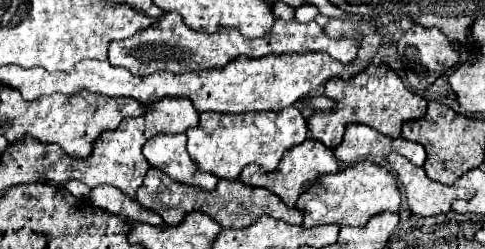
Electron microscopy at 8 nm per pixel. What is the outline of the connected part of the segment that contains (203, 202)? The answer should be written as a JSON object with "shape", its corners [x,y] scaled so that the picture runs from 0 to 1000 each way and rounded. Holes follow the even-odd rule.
{"shape":[[[307,679],[307,695],[303,695],[291,759],[282,767],[278,799],[291,823],[307,831],[311,847],[324,847],[340,880],[340,896],[348,896],[348,904],[369,904],[386,871],[386,855],[394,855],[394,847],[414,847],[414,855],[439,871],[464,920],[513,912],[538,863],[579,880],[579,888],[588,888],[596,904],[621,904],[625,896],[625,847],[621,839],[588,823],[571,783],[563,783],[559,767],[546,767],[542,751],[513,751],[513,743],[505,743],[497,727],[456,719],[439,767],[414,767],[410,751],[381,751],[373,735],[357,735],[353,719],[340,719],[340,703]],[[324,783],[328,783],[328,823],[320,815]]]}

